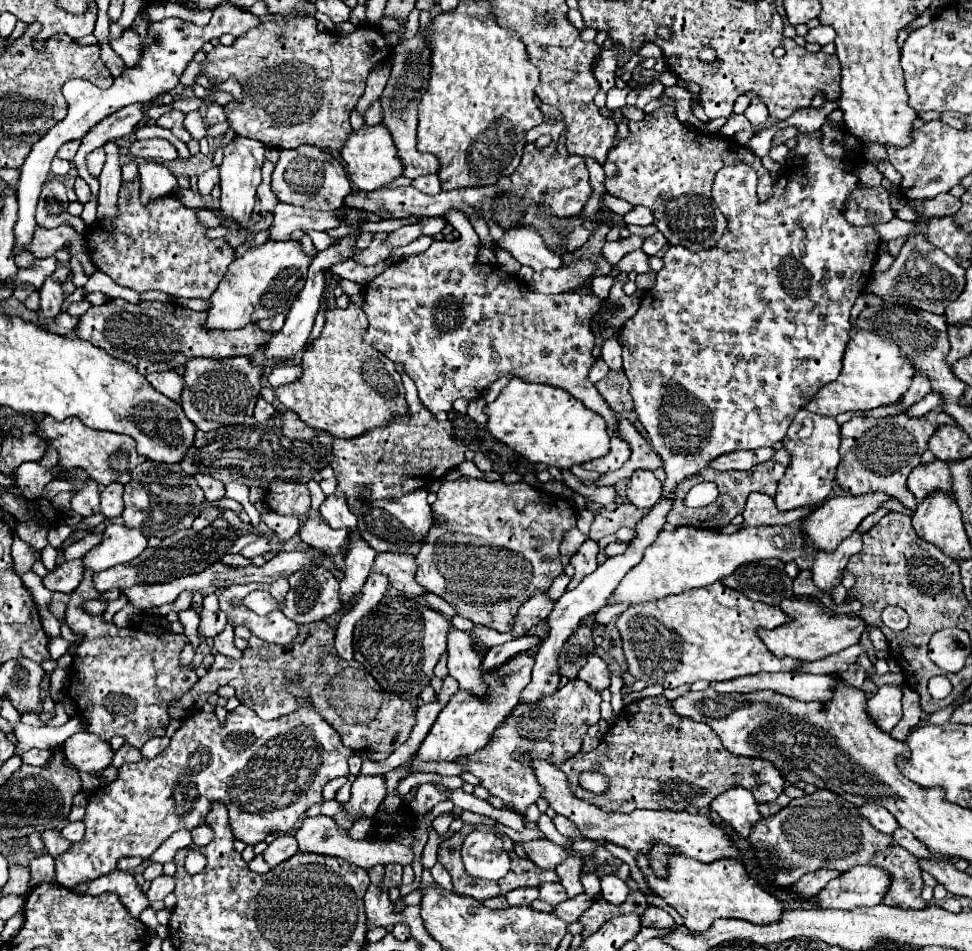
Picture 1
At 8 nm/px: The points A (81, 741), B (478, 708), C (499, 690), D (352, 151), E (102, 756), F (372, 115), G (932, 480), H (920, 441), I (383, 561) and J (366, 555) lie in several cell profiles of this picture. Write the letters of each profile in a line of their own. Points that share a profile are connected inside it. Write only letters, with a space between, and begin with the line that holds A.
A E
B C
D
F
G
H
I
J

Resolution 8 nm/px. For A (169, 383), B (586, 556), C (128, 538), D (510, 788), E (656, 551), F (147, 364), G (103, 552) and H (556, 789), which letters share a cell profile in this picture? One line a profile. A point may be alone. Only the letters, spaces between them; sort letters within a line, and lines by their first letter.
A
B
C G
D
E
F
H

